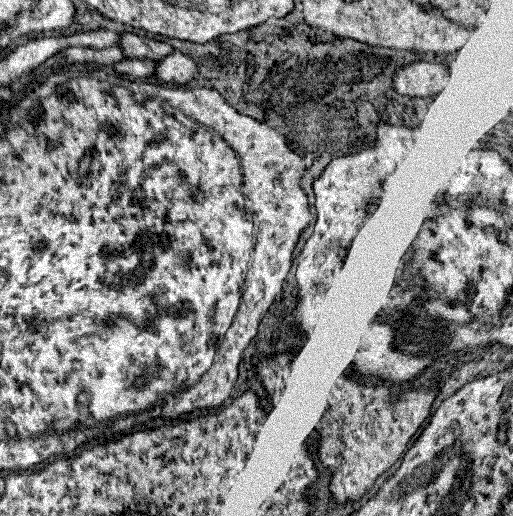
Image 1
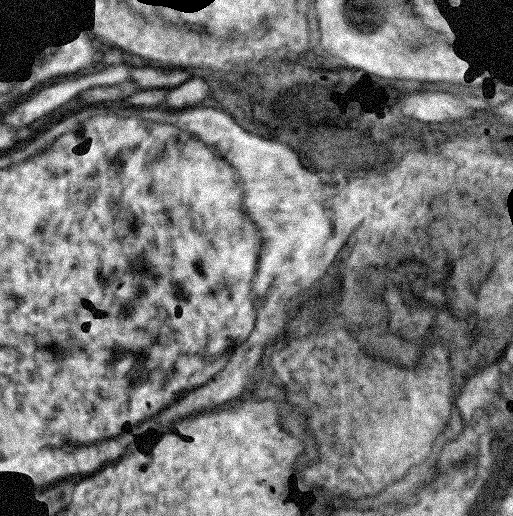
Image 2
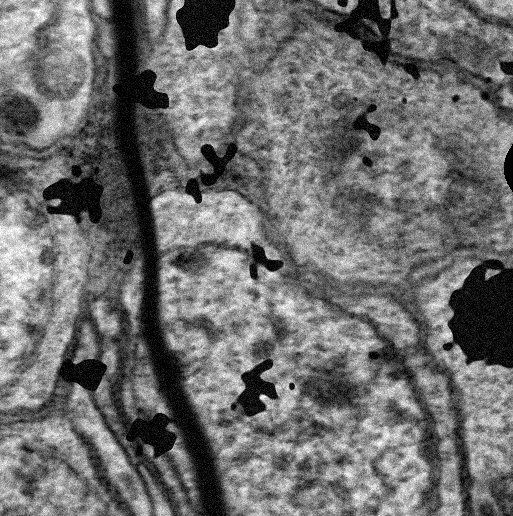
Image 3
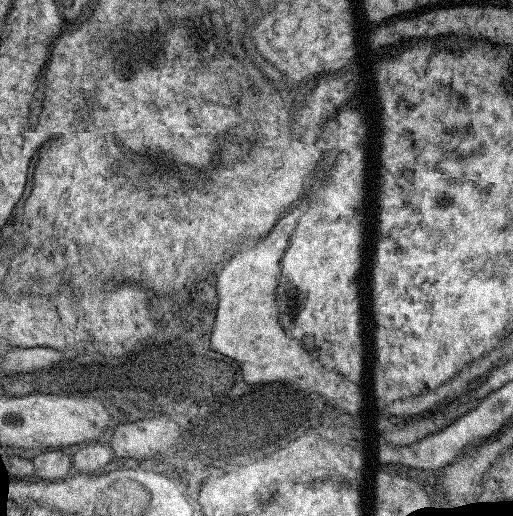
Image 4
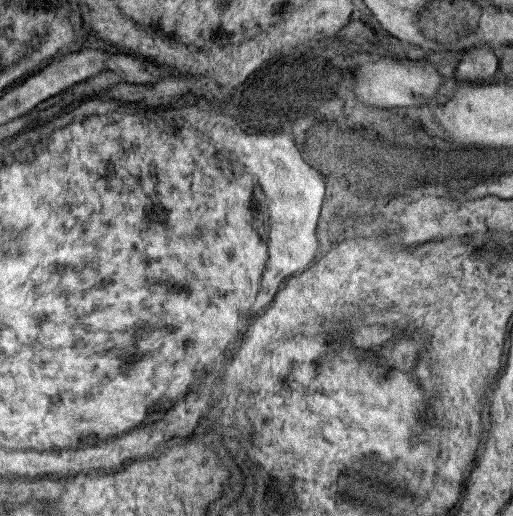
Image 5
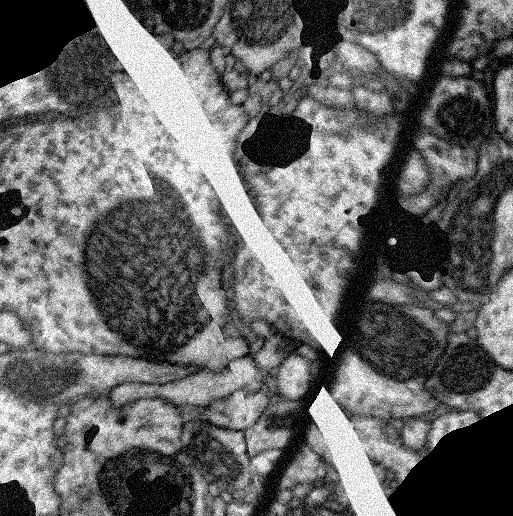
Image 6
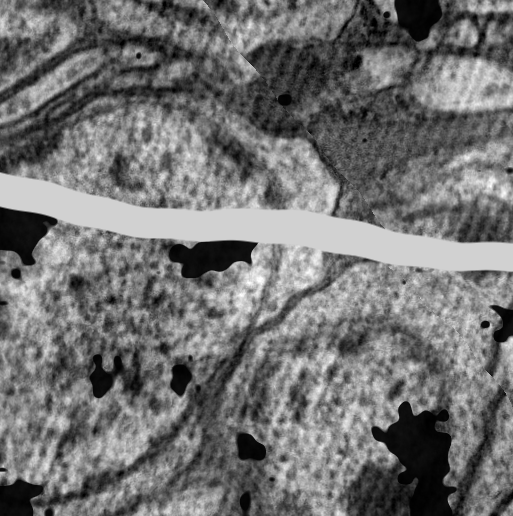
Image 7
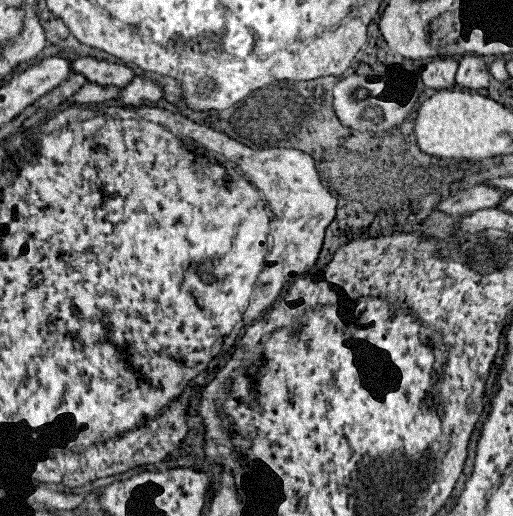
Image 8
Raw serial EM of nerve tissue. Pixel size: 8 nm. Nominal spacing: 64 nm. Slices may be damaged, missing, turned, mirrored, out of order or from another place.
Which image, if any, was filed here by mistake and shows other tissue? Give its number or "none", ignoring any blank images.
6

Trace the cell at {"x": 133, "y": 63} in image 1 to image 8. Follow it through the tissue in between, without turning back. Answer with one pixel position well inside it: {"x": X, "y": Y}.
{"x": 92, "y": 93}

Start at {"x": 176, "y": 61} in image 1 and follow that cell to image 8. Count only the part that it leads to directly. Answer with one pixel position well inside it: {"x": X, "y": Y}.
{"x": 142, "y": 92}

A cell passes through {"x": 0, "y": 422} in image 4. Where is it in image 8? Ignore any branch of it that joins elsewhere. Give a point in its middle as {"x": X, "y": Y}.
{"x": 451, "y": 125}

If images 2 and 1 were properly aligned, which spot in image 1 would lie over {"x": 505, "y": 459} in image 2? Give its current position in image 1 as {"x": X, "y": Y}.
{"x": 463, "y": 475}

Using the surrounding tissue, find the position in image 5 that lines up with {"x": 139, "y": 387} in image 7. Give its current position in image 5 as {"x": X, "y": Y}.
{"x": 136, "y": 363}

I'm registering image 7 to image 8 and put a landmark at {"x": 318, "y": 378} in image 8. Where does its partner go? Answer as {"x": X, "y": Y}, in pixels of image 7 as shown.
{"x": 323, "y": 390}

